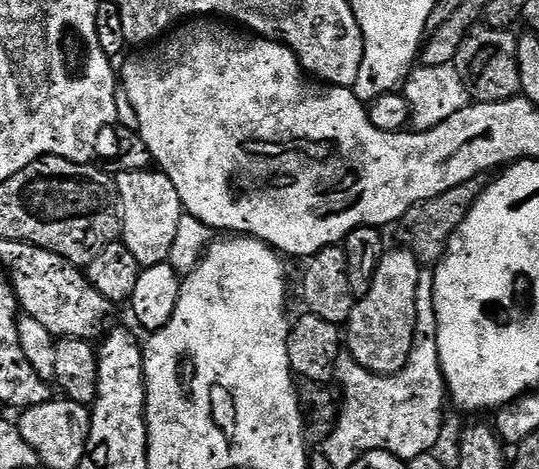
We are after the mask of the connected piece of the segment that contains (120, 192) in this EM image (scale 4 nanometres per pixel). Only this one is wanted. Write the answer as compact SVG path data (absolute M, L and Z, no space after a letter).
M156 168L126 169L116 174L117 195L121 210L120 240L135 255L142 269L166 264L171 255L179 221L183 214L179 191L167 175Z

